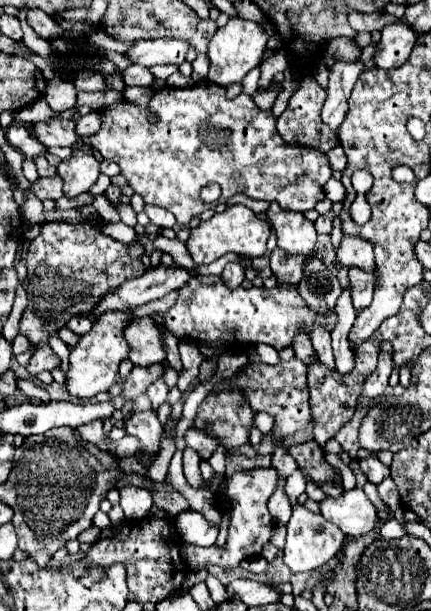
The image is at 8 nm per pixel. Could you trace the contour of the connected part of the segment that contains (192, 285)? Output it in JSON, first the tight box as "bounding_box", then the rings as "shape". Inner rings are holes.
{"bounding_box":[163,276,335,350],"shape":[[[195,276],[189,280],[189,284],[179,290],[179,298],[177,302],[163,314],[165,318],[165,326],[167,330],[177,336],[179,340],[187,339],[197,342],[217,342],[217,340],[225,340],[227,344],[235,346],[235,350],[239,350],[239,344],[257,344],[257,342],[263,342],[263,344],[269,344],[277,350],[285,348],[285,346],[291,346],[291,340],[299,328],[299,324],[303,322],[305,324],[305,330],[307,334],[311,332],[311,326],[313,322],[323,322],[329,330],[333,330],[335,326],[335,314],[331,312],[327,318],[321,318],[317,314],[313,314],[303,298],[297,294],[297,286],[275,286],[275,288],[249,288],[249,290],[229,290],[223,280],[219,276]]]}

